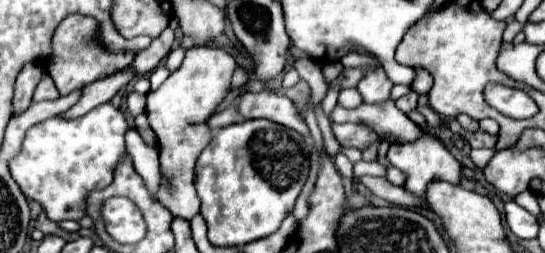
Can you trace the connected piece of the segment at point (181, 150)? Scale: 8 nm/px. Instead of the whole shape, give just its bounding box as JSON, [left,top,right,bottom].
[146,47,236,221]

